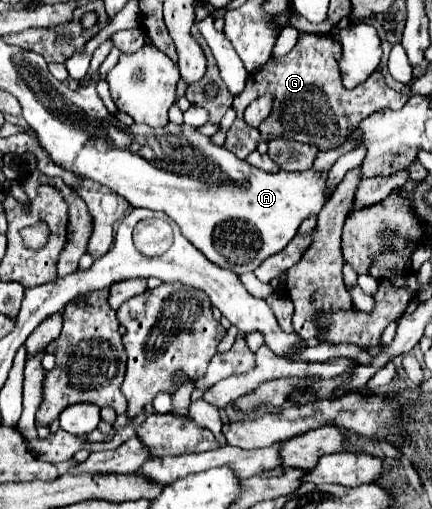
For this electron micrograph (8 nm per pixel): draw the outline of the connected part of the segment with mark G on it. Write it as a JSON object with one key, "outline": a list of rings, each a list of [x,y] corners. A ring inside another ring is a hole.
{"outline":[[[302,33],[298,37],[296,47],[288,55],[272,57],[266,67],[260,67],[258,71],[250,73],[244,91],[234,99],[236,121],[228,129],[224,145],[238,159],[246,159],[260,141],[270,141],[274,137],[302,141],[318,147],[318,151],[338,149],[352,135],[354,127],[358,127],[360,121],[372,115],[374,111],[382,107],[402,109],[406,105],[408,97],[400,97],[398,91],[390,89],[380,71],[374,71],[372,77],[368,77],[356,89],[346,89],[338,71],[340,53],[340,45],[330,35]],[[266,91],[274,93],[276,97],[274,109],[258,129],[252,129],[244,123],[244,109]]]}

